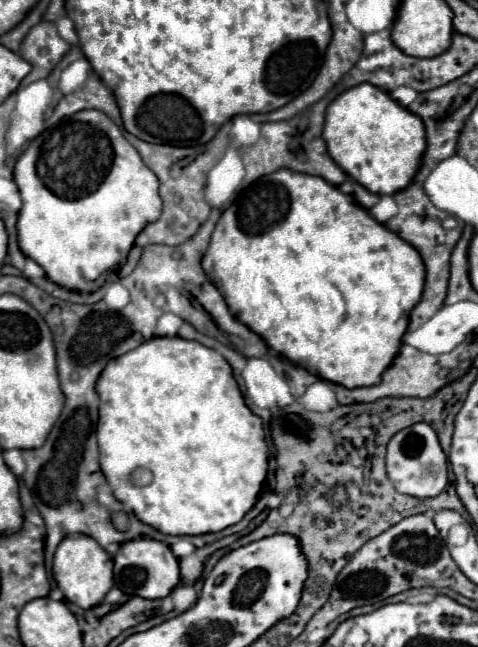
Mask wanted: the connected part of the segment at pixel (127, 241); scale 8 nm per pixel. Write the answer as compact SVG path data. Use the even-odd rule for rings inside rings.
M82 110L36 136L14 168L22 194L16 226L20 250L38 262L52 282L68 290L94 292L96 278L106 268L121 267L134 238L162 212L156 174L118 132L120 128L100 110ZM46 202L52 204L48 220Z

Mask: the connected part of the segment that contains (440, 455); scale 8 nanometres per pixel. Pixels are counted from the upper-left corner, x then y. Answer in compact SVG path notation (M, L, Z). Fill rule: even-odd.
M418 422L394 434L392 440L388 442L386 470L388 478L394 482L398 492L414 498L438 496L448 484L448 466L446 466L446 454L432 426L426 422Z

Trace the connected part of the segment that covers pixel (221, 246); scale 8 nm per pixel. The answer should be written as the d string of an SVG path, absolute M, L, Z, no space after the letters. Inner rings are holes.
M286 168L276 170L268 176L262 176L260 180L250 184L246 190L238 194L234 204L230 204L222 212L212 232L210 246L202 258L202 268L206 270L208 278L216 284L216 288L222 292L232 314L250 330L260 334L274 352L286 356L290 362L298 366L304 366L308 372L316 374L318 378L334 382L344 388L368 388L372 384L380 384L380 376L384 374L384 368L388 368L388 364L392 364L392 360L396 358L396 352L400 352L402 336L408 328L408 316L412 308L420 302L420 296L424 290L424 262L420 260L420 254L408 242L404 242L400 236L390 232L384 224L376 222L368 214L368 210L364 210L354 200L354 196L340 192L334 184L328 184L320 176L300 174Z

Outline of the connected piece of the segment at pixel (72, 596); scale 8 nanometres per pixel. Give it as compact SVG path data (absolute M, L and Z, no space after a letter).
M76 534L76 538L64 538L60 542L60 546L56 548L56 554L54 554L52 574L54 574L58 588L64 592L64 598L84 610L98 606L114 584L112 558L108 556L106 550L100 548L100 544L94 538L82 536L82 534Z

